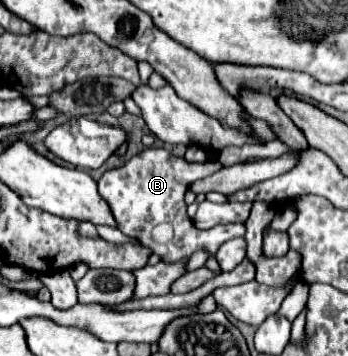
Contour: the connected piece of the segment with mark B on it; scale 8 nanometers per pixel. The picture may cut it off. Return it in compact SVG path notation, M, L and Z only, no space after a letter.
M149 147L131 157L123 167L103 173L99 179L99 195L109 203L117 229L127 237L133 237L151 247L153 253L163 257L163 261L171 263L189 257L197 249L207 249L211 255L215 255L215 249L219 249L223 241L231 237L243 237L245 225L219 224L208 230L200 230L189 219L183 197L193 181L217 173L221 167L223 165L217 159L207 163L187 163L185 159L171 155L167 149Z

